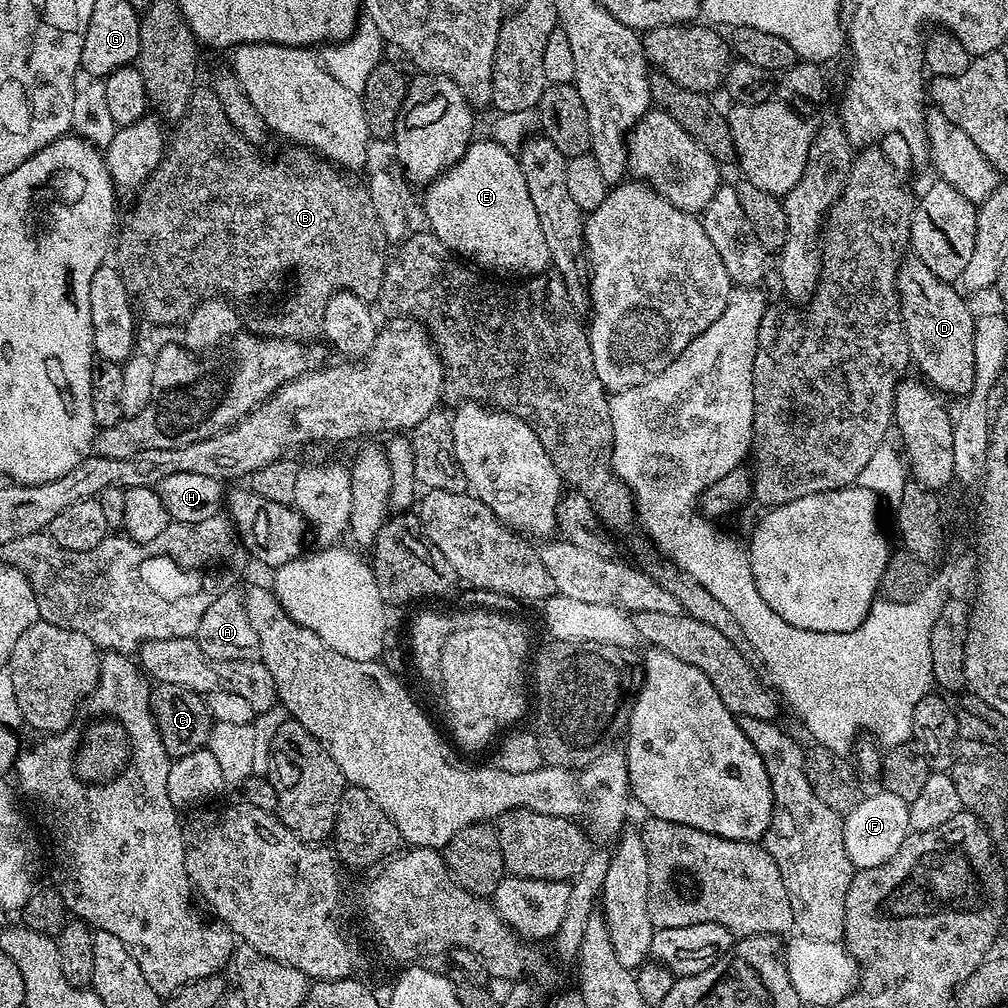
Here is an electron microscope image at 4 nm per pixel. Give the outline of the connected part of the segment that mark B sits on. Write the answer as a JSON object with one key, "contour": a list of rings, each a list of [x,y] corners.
{"contour":[[[197,90],[197,91],[195,91],[195,92],[193,92],[193,94],[192,94],[192,101],[191,101],[191,102],[190,102],[190,103],[188,103],[188,114],[187,114],[187,116],[185,116],[185,117],[184,117],[184,119],[183,119],[183,120],[181,120],[181,121],[179,121],[179,124],[178,124],[178,127],[177,127],[177,128],[180,128],[180,129],[178,129],[178,130],[177,130],[177,132],[176,132],[176,137],[174,137],[174,138],[173,138],[173,140],[172,140],[172,137],[171,137],[171,140],[170,140],[170,143],[169,143],[169,144],[168,144],[168,145],[167,145],[167,148],[166,148],[166,151],[165,151],[165,153],[164,153],[164,157],[163,157],[163,158],[162,158],[162,159],[160,159],[160,165],[158,165],[158,167],[157,167],[157,168],[156,168],[156,169],[155,169],[155,170],[154,170],[154,171],[153,171],[153,172],[152,172],[152,173],[151,173],[151,174],[150,174],[150,178],[149,178],[149,179],[148,179],[148,180],[147,180],[147,181],[146,181],[146,182],[145,182],[145,184],[144,184],[144,185],[142,185],[142,187],[140,187],[140,190],[139,190],[139,192],[137,192],[137,193],[135,193],[135,196],[134,196],[134,200],[136,200],[136,205],[134,205],[134,206],[133,206],[133,208],[132,208],[132,213],[130,213],[130,214],[129,214],[129,216],[128,216],[128,217],[126,217],[126,218],[125,218],[125,220],[124,220],[124,217],[123,217],[123,220],[122,220],[122,223],[121,223],[121,224],[120,224],[120,225],[119,225],[119,228],[118,228],[118,240],[119,240],[119,236],[120,236],[120,261],[118,261],[118,267],[119,267],[119,269],[120,269],[120,273],[122,273],[122,275],[124,275],[124,280],[125,280],[125,281],[126,281],[126,283],[127,283],[127,284],[128,284],[128,290],[129,290],[129,292],[131,292],[131,293],[132,293],[132,295],[133,295],[133,297],[134,297],[134,300],[135,300],[135,303],[136,303],[136,304],[137,304],[137,305],[138,305],[138,308],[139,308],[139,311],[140,311],[140,312],[141,312],[141,313],[142,313],[142,316],[143,316],[143,312],[142,312],[142,311],[144,311],[144,316],[145,316],[145,318],[146,318],[146,319],[148,319],[148,320],[149,320],[149,322],[150,322],[150,323],[152,323],[152,324],[176,324],[176,323],[178,323],[178,324],[177,324],[177,325],[179,325],[179,324],[180,324],[180,323],[181,323],[181,322],[184,322],[184,321],[187,321],[187,319],[188,319],[188,316],[189,316],[189,314],[191,314],[191,313],[192,313],[192,312],[193,312],[193,311],[194,311],[194,309],[195,309],[195,308],[196,308],[196,305],[197,305],[197,304],[199,304],[199,302],[200,302],[200,301],[202,301],[202,300],[204,300],[204,299],[205,299],[205,297],[207,297],[207,296],[208,296],[208,295],[209,295],[209,294],[219,294],[219,295],[220,295],[220,296],[221,296],[221,297],[224,297],[224,298],[227,298],[227,299],[228,299],[228,300],[229,300],[229,301],[232,301],[232,302],[235,302],[235,303],[236,303],[236,304],[237,304],[237,305],[238,305],[238,308],[239,308],[239,311],[240,311],[240,312],[241,312],[241,313],[242,313],[242,316],[243,316],[243,319],[244,319],[244,320],[245,320],[245,321],[247,321],[247,319],[248,319],[248,320],[249,320],[249,322],[250,322],[250,323],[252,323],[252,324],[256,324],[256,328],[255,328],[255,327],[254,327],[254,332],[255,332],[255,335],[258,335],[258,336],[267,336],[267,337],[269,337],[269,338],[279,338],[279,339],[282,339],[282,340],[298,340],[298,341],[301,341],[301,342],[309,342],[309,341],[308,341],[308,340],[312,340],[312,339],[314,339],[314,338],[315,338],[315,336],[316,336],[316,335],[317,335],[317,336],[318,336],[318,337],[319,337],[319,336],[320,336],[320,335],[321,335],[321,333],[323,333],[323,330],[324,330],[324,328],[323,328],[323,315],[324,315],[324,314],[325,314],[325,313],[326,313],[326,306],[327,306],[327,303],[328,303],[328,302],[330,302],[330,300],[331,300],[331,298],[332,298],[332,296],[333,296],[333,295],[335,295],[335,294],[336,294],[336,293],[337,293],[337,292],[339,292],[339,291],[341,291],[341,290],[343,290],[343,291],[345,291],[345,292],[349,292],[349,293],[352,293],[352,294],[354,294],[354,295],[357,295],[357,296],[358,296],[358,298],[360,298],[360,299],[362,299],[362,300],[364,300],[364,301],[367,301],[367,302],[372,302],[372,301],[375,301],[375,300],[376,300],[376,299],[377,299],[377,297],[379,297],[379,295],[380,295],[380,291],[381,291],[381,290],[382,290],[382,282],[383,282],[383,281],[384,281],[384,271],[385,271],[385,270],[386,270],[386,269],[388,269],[388,261],[389,261],[389,259],[390,259],[390,245],[389,245],[389,242],[388,242],[388,239],[387,239],[387,238],[386,238],[386,234],[382,234],[382,226],[381,226],[381,224],[380,224],[380,223],[378,223],[378,214],[377,214],[377,213],[376,213],[376,212],[375,212],[375,210],[374,210],[374,202],[370,202],[370,194],[369,194],[369,193],[368,193],[368,190],[367,190],[367,187],[365,187],[365,185],[364,185],[364,184],[363,184],[363,183],[360,183],[360,184],[351,184],[351,182],[350,182],[350,181],[348,181],[348,180],[347,180],[347,178],[346,178],[346,177],[344,177],[344,176],[347,176],[347,175],[345,175],[345,173],[344,173],[344,172],[343,172],[343,171],[341,171],[341,169],[340,169],[340,168],[339,168],[339,167],[336,167],[336,166],[333,166],[333,165],[332,165],[332,164],[331,164],[331,163],[329,163],[329,161],[327,161],[327,160],[325,160],[325,159],[323,159],[323,158],[312,158],[312,159],[316,159],[316,160],[308,160],[308,161],[306,161],[306,162],[305,162],[305,164],[271,164],[271,162],[270,162],[270,161],[268,161],[268,160],[263,160],[263,158],[262,158],[262,157],[260,157],[260,156],[259,156],[259,154],[258,154],[258,153],[256,153],[256,152],[259,152],[259,151],[258,151],[258,148],[257,148],[257,145],[254,145],[254,144],[251,144],[251,143],[250,143],[250,142],[246,142],[246,138],[242,138],[242,134],[238,134],[238,130],[234,130],[234,126],[230,126],[230,118],[226,118],[226,110],[222,110],[222,102],[218,102],[218,98],[217,98],[217,97],[216,97],[216,96],[215,96],[215,94],[214,94],[214,93],[213,93],[213,92],[211,92],[211,91],[210,91],[210,90],[204,90],[204,92],[203,92],[203,90]]]}

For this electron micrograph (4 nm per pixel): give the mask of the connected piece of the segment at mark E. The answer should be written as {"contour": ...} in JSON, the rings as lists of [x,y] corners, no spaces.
{"contour":[[[477,139],[469,144],[466,154],[443,176],[427,185],[424,196],[424,212],[428,215],[427,227],[457,257],[479,266],[493,268],[496,272],[513,272],[516,278],[531,278],[549,271],[552,259],[542,226],[538,222],[538,210],[530,202],[530,190],[526,188],[526,178],[520,169],[520,161],[512,156],[505,145],[497,140]]]}

